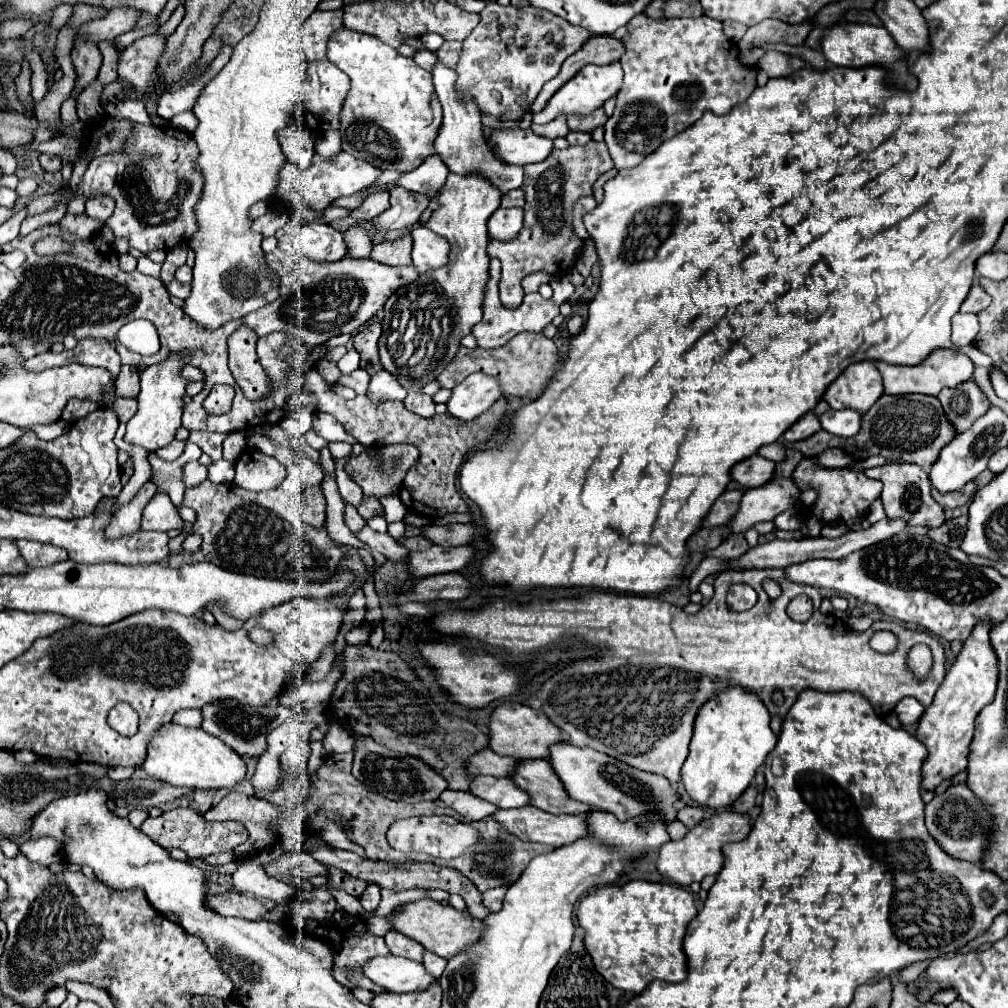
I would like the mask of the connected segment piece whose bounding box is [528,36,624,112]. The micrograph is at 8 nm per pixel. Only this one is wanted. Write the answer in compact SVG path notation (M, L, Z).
M594 36L594 38L590 38L578 52L574 52L564 62L560 74L544 84L544 88L540 90L540 94L536 96L536 100L532 102L528 112L544 110L544 104L552 98L552 92L560 90L562 84L572 80L572 76L576 76L576 72L580 72L580 68L584 68L584 64L604 66L604 64L610 64L614 60L620 60L622 54L624 54L624 46L622 46L620 40L610 38L610 36Z

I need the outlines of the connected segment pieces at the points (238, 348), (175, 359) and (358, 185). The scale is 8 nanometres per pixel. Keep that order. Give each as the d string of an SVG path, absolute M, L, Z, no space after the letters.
M244 324L228 338L230 372L248 400L260 400L272 394L272 382L256 356L256 340L258 336L250 328L244 328Z
M168 356L168 360L148 366L140 374L140 394L138 394L138 412L128 420L126 424L126 442L130 444L140 444L148 452L154 452L168 442L174 440L178 428L182 426L182 408L184 408L184 396L186 396L186 386L190 380L182 378L180 372L186 366L184 356Z
M338 152L332 158L322 158L322 156L314 156L312 158L312 168L308 170L300 170L294 164L284 164L284 168L280 168L278 172L278 186L274 190L274 196L268 202L284 202L290 200L292 208L304 208L304 210L324 210L328 208L336 198L342 196L352 196L356 192L360 192L362 188L370 186L376 178L380 176L380 170L374 168L372 164L358 160L346 152Z

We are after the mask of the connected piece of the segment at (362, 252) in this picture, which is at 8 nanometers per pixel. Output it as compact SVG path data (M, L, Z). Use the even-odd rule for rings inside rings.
M354 226L348 232L344 232L344 240L348 244L348 254L352 258L368 258L370 256L372 242L370 242L368 234L362 228Z

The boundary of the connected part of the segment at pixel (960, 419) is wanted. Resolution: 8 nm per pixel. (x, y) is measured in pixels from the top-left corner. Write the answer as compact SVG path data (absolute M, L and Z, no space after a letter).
M972 380L960 384L958 388L944 388L938 400L948 414L948 422L952 428L956 428L956 434L968 430L974 420L978 420L990 408L988 398Z

